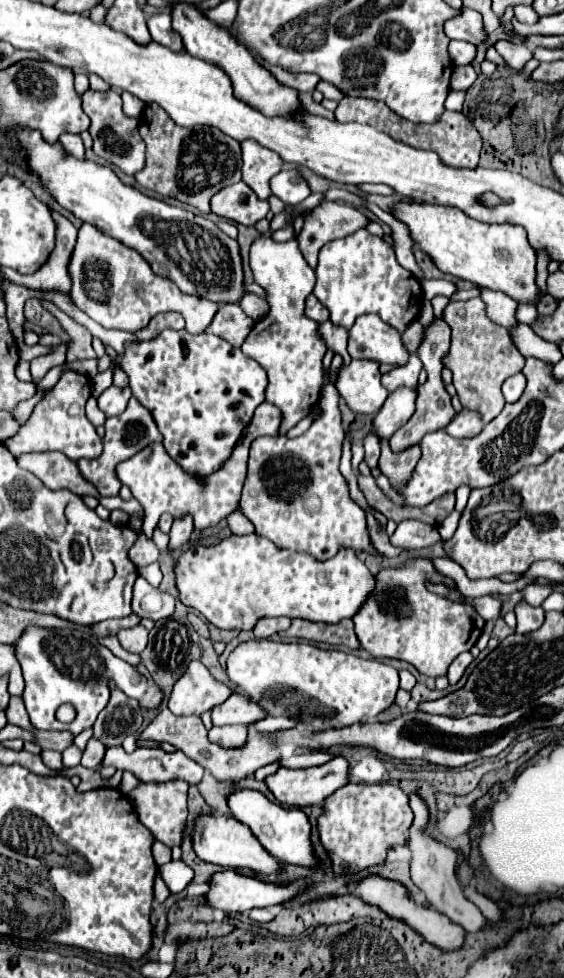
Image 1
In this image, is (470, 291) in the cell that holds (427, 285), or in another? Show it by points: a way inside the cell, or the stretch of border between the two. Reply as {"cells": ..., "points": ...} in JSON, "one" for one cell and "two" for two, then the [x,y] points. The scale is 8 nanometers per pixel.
{"cells":"two","points":[[441,278],[455,283],[458,287],[457,292],[453,294],[450,299]]}

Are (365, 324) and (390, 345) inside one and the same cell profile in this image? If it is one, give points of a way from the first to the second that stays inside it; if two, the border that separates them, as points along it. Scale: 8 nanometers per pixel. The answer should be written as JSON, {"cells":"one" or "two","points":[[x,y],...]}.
{"cells":"one","points":[[370,343]]}

